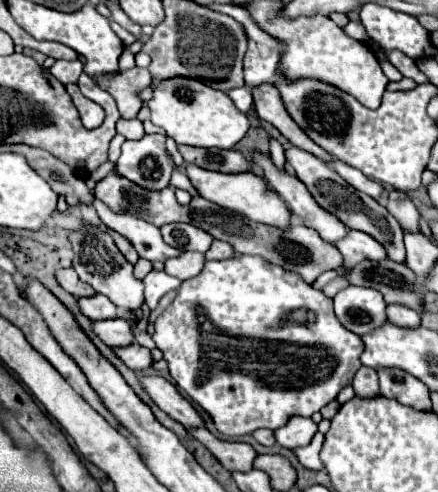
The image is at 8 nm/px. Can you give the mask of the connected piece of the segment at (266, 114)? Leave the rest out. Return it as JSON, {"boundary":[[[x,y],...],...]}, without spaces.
{"boundary":[[[264,83],[258,85],[256,89],[252,89],[252,97],[254,97],[254,107],[256,113],[262,121],[272,123],[294,147],[300,147],[312,155],[316,155],[318,159],[330,161],[332,157],[320,147],[316,145],[288,115],[288,111],[284,109],[284,103],[280,101],[280,91],[272,85],[272,83]]]}

